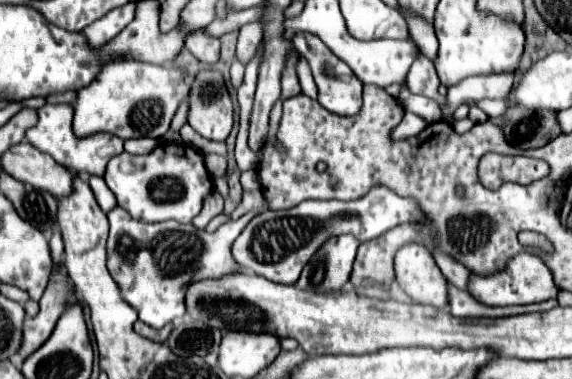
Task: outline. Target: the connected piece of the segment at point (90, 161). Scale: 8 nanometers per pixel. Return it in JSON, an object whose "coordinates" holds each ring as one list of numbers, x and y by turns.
{"coordinates":[[44,105,36,113,38,113,38,121,36,121,36,125,32,125,26,131,24,139,38,151,52,155,60,165,64,165,66,169,70,169,76,175,90,173,90,175,102,177,108,161,114,155,120,155,124,151,124,147,122,147,124,141,120,141,118,137,112,137,108,133,96,133,96,137,86,137,84,141,76,139,76,135,72,133,72,107,70,105]]}

